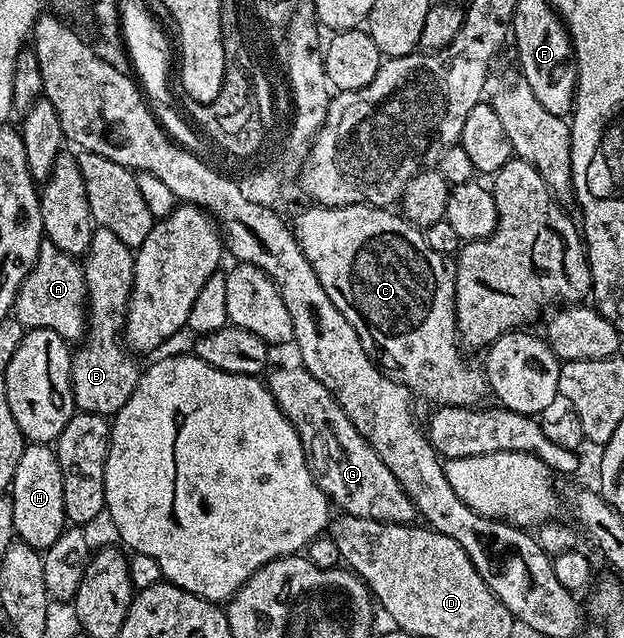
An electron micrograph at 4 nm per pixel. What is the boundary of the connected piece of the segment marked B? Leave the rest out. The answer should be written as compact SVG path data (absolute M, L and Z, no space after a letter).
M98 226L94 231L90 247L81 259L82 275L86 281L86 304L88 307L88 325L80 345L73 351L70 359L70 379L75 407L84 414L104 414L113 416L128 404L128 396L138 383L140 366L134 363L135 355L128 352L124 345L123 330L126 324L126 308L130 304L130 289L134 283L135 251L124 240L118 239L108 228Z

